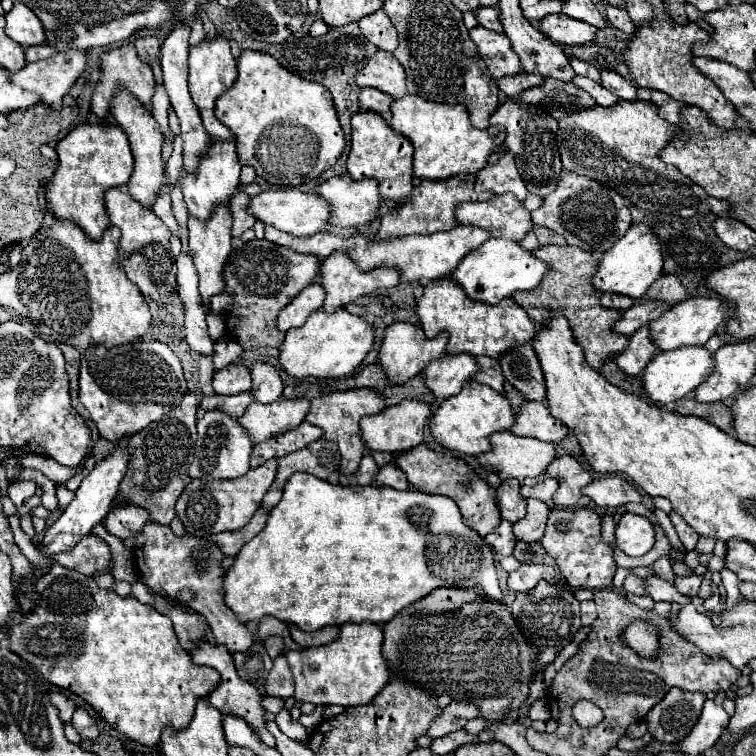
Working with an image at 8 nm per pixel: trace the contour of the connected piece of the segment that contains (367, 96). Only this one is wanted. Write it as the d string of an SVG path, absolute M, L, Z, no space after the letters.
M362 87L360 89L360 109L370 109L370 111L376 111L380 113L386 121L392 119L392 113L390 113L390 103L394 97L382 93L380 89L372 89L372 87Z

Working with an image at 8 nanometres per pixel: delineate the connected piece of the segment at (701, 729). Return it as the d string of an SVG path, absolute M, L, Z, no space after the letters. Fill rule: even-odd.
M718 693L716 699L706 699L700 721L696 723L696 729L692 729L692 733L680 743L680 751L688 755L698 755L718 741L730 721L728 713L722 707L722 701L722 693Z

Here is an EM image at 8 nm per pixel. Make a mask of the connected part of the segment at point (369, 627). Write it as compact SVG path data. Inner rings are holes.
M344 623L340 627L338 639L322 647L310 647L302 651L286 651L284 657L290 663L294 685L296 685L296 701L300 705L342 705L356 707L368 705L380 693L380 689L388 683L388 667L384 667L382 659L382 627L376 623Z

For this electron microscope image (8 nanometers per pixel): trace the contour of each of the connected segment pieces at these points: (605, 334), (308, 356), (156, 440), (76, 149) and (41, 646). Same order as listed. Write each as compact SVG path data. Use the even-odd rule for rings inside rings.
M546 245L536 251L532 251L538 259L550 265L550 273L544 275L542 283L532 291L518 291L512 295L512 299L524 307L524 311L534 319L536 323L542 323L548 317L548 311L564 313L564 317L570 323L570 329L574 333L576 343L584 349L586 361L592 369L600 371L606 359L614 359L614 355L622 353L626 345L630 343L628 335L620 335L612 329L612 325L622 317L622 311L618 309L606 309L600 305L600 293L596 287L592 287L592 277L596 273L598 261L582 249L570 247L570 245Z
M346 307L328 313L324 309L314 311L308 321L286 333L284 343L280 345L280 365L292 377L324 377L338 379L348 377L364 361L376 339L376 329L364 317L352 315Z
M186 395L184 401L176 409L172 409L172 413L164 415L160 421L148 425L140 433L130 435L128 439L130 461L116 499L124 501L126 505L132 503L146 509L154 523L170 525L170 521L176 517L176 499L192 481L188 475L188 467L192 463L192 453L196 445L196 413L196 397Z
M112 123L108 129L102 125L78 125L56 147L58 169L46 183L46 207L52 217L78 225L92 241L98 241L110 227L106 213L104 193L112 187L124 187L134 171L134 157L130 153L128 137Z
M52 563L48 573L36 581L34 591L38 601L30 613L24 613L16 625L10 627L8 645L24 661L40 669L42 677L62 689L68 689L88 701L100 717L142 745L156 745L166 725L188 727L198 697L208 695L220 681L220 675L212 667L196 667L190 655L180 647L172 621L158 613L152 605L140 603L136 597L120 597L110 589L98 587L92 577L78 571L70 571L58 563ZM56 641L64 641L66 649L46 655Z

